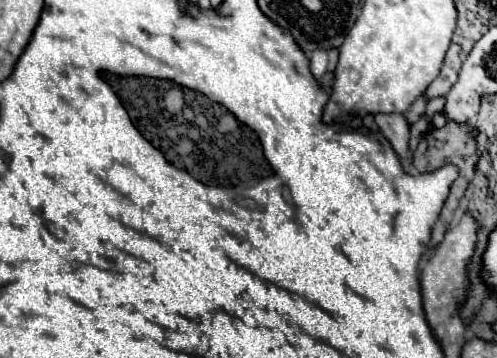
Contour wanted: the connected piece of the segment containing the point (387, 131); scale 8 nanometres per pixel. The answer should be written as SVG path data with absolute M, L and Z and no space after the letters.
M377 113L375 115L375 123L379 125L381 133L391 143L395 153L399 155L399 159L403 159L407 155L407 147L409 147L409 127L407 127L405 115L397 115L397 113L383 115L383 113Z

